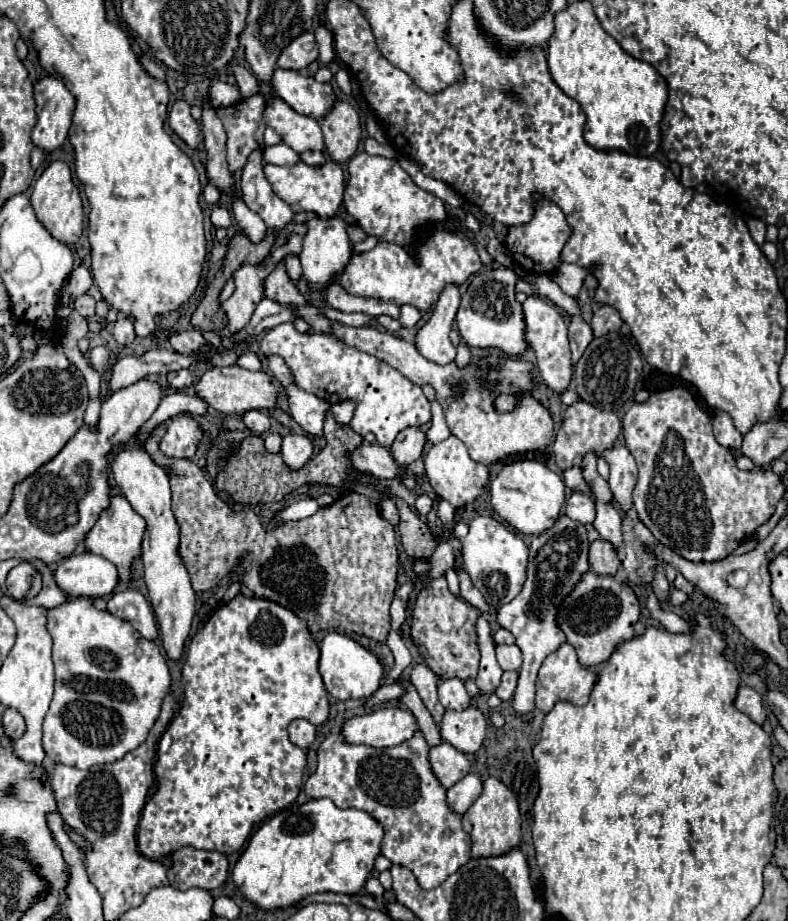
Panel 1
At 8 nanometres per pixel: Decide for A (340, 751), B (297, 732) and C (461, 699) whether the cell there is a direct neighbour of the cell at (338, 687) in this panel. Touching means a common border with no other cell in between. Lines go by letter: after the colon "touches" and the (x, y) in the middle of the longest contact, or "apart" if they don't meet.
A: apart
B: apart
C: apart

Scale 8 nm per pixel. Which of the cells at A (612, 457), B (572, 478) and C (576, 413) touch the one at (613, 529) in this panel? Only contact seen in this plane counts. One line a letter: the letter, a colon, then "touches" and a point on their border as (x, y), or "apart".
A: touches (612, 498)
B: touches (587, 480)
C: touches (586, 455)

